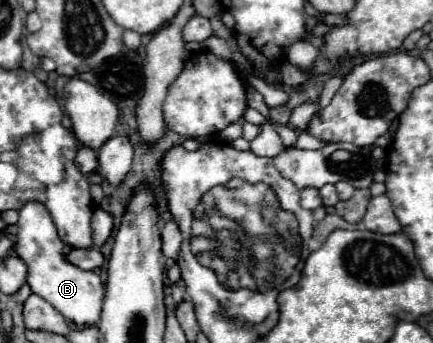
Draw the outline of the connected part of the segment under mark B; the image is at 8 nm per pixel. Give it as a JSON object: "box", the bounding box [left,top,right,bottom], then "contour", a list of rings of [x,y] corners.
{"box":[16,202,104,326],"contour":[[[28,202],[18,212],[18,240],[16,252],[28,264],[30,278],[28,286],[34,294],[48,300],[62,316],[76,326],[94,326],[100,320],[100,308],[104,300],[104,284],[96,272],[84,272],[64,260],[64,244],[58,238],[56,226],[50,218],[50,212],[40,202]]]}

